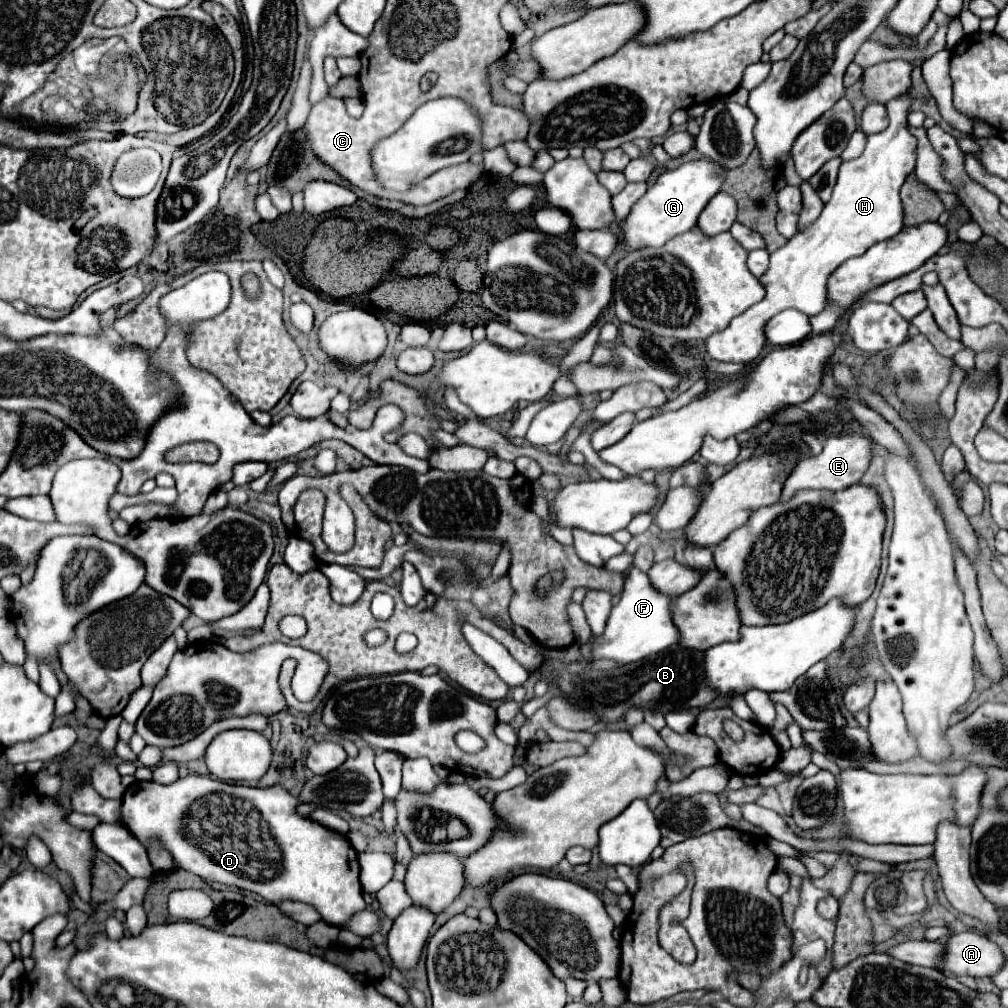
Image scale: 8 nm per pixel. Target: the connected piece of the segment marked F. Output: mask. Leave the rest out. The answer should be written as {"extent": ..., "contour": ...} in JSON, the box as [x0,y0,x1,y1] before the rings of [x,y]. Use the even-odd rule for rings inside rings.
{"extent":[592,569,680,663],"contour":[[[632,569],[624,583],[624,595],[620,595],[620,601],[612,607],[604,635],[596,637],[594,641],[592,655],[596,659],[614,659],[620,663],[632,663],[644,659],[646,655],[664,651],[670,645],[676,645],[680,641],[680,635],[678,627],[674,627],[672,621],[670,611],[672,601],[674,597],[662,595],[656,587],[652,587],[646,573]]]}

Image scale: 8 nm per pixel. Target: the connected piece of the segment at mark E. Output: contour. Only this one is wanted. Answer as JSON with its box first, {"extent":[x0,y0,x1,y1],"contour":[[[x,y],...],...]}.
{"extent":[780,435,872,501],"contour":[[[832,435],[824,441],[824,451],[816,457],[804,457],[784,483],[780,501],[788,501],[800,489],[828,489],[840,491],[862,479],[872,461],[872,439],[860,435]]]}

